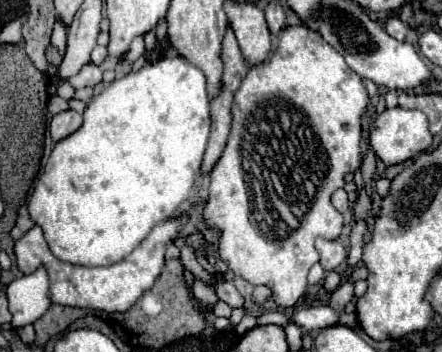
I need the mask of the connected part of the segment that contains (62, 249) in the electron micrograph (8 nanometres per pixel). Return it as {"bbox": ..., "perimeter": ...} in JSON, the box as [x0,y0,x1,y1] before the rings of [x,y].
{"bbox":[28,55,210,267],"perimeter":[[[180,55],[162,57],[156,63],[146,63],[138,71],[130,71],[122,79],[114,79],[100,95],[96,95],[88,103],[82,117],[84,117],[82,127],[76,133],[72,133],[70,137],[66,137],[64,141],[58,141],[54,145],[52,155],[48,157],[48,163],[44,165],[42,173],[34,181],[34,191],[32,191],[32,197],[28,203],[28,211],[30,211],[30,217],[34,219],[34,223],[44,229],[44,237],[48,241],[48,247],[52,249],[52,253],[60,261],[74,263],[74,265],[86,265],[86,267],[100,267],[100,265],[112,265],[116,261],[122,261],[134,247],[138,247],[142,243],[142,239],[150,233],[150,229],[156,223],[160,223],[168,217],[174,217],[178,213],[180,203],[184,199],[188,199],[192,185],[194,185],[194,179],[200,173],[202,155],[204,155],[208,135],[210,135],[210,99],[206,93],[206,77],[204,77],[202,69],[188,63]]]}

